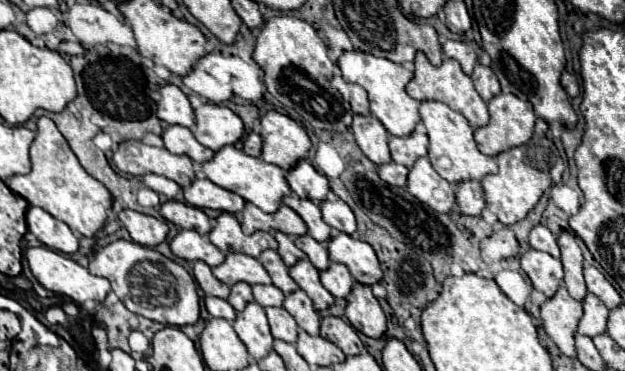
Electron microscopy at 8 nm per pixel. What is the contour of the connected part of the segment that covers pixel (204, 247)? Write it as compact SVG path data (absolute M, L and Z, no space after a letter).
M179 230L171 240L171 252L185 260L203 260L209 266L217 266L225 260L223 252L211 244L207 236L201 236L195 230Z

